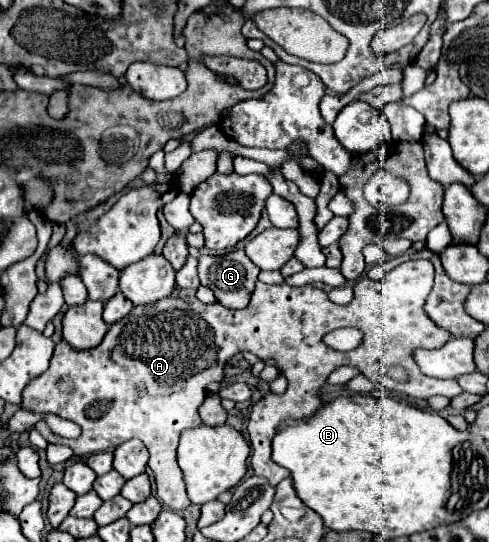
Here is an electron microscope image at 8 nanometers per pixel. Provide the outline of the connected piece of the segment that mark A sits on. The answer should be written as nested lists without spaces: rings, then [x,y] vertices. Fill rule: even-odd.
[[[409,260],[409,262],[403,262],[401,266],[393,268],[387,274],[387,280],[383,280],[383,282],[375,282],[371,278],[357,280],[355,286],[353,286],[355,298],[347,306],[333,304],[327,298],[327,294],[323,290],[315,288],[315,286],[293,288],[285,282],[279,284],[279,286],[269,286],[269,284],[257,282],[255,292],[251,294],[251,302],[243,310],[229,310],[229,308],[221,306],[219,302],[203,304],[195,296],[191,296],[191,298],[167,296],[167,298],[163,298],[159,302],[153,302],[153,304],[135,306],[123,320],[115,322],[107,330],[103,342],[95,348],[77,352],[77,350],[69,348],[67,342],[61,340],[55,346],[51,364],[45,370],[45,374],[35,378],[25,388],[21,406],[25,410],[31,410],[31,412],[59,412],[61,418],[77,422],[83,430],[81,438],[77,438],[77,440],[63,440],[63,438],[55,436],[47,428],[45,422],[39,422],[35,426],[35,430],[49,444],[69,446],[73,450],[73,456],[77,456],[77,458],[91,456],[91,454],[97,454],[97,452],[105,452],[107,448],[117,448],[121,442],[131,440],[131,438],[141,440],[151,454],[151,470],[155,474],[157,494],[159,494],[161,502],[165,506],[169,506],[171,510],[181,512],[187,506],[191,506],[191,502],[187,498],[183,472],[181,472],[181,468],[177,464],[177,458],[175,458],[179,436],[181,436],[183,430],[197,428],[201,424],[197,408],[207,398],[207,386],[211,382],[221,382],[225,378],[223,368],[225,368],[227,360],[237,352],[249,350],[249,352],[257,354],[261,360],[275,360],[279,372],[283,372],[283,376],[288,381],[286,392],[281,395],[269,393],[252,406],[247,425],[251,450],[253,450],[251,468],[257,476],[267,478],[271,486],[277,486],[285,476],[289,476],[289,470],[275,464],[271,460],[271,454],[269,454],[271,452],[271,440],[277,432],[277,426],[283,420],[289,420],[289,418],[293,418],[293,420],[311,418],[323,404],[321,398],[319,398],[319,390],[327,382],[327,376],[335,368],[339,368],[343,364],[357,366],[377,386],[381,384],[387,390],[401,392],[401,394],[407,394],[407,396],[411,394],[411,398],[425,398],[427,400],[427,398],[437,396],[437,394],[447,396],[447,398],[455,398],[457,394],[463,392],[457,382],[437,380],[437,378],[429,378],[429,376],[421,374],[421,370],[417,368],[417,364],[411,356],[411,352],[417,346],[439,348],[451,338],[451,334],[445,332],[443,328],[439,328],[437,324],[433,324],[423,310],[423,304],[425,304],[425,300],[431,292],[431,286],[433,286],[433,264],[429,260]],[[343,326],[359,328],[363,332],[363,342],[349,352],[331,350],[323,342],[323,336],[327,332],[331,332],[335,328],[343,328]],[[389,366],[401,366],[407,372],[407,382],[391,380],[385,374],[385,368],[389,368]]]

